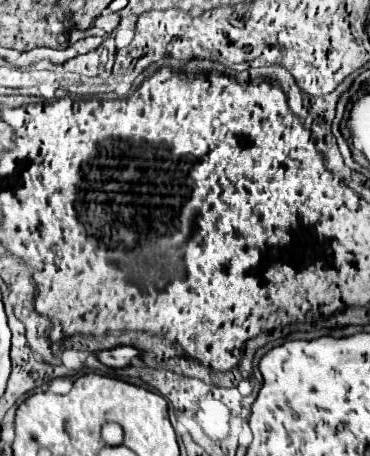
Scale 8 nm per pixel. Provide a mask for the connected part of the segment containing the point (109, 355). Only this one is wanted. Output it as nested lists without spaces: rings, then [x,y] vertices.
[[[119,346],[119,348],[113,348],[113,350],[103,350],[103,352],[97,352],[99,360],[105,364],[105,366],[111,366],[111,368],[127,368],[131,366],[133,358],[141,358],[143,352],[133,348],[133,346]]]

